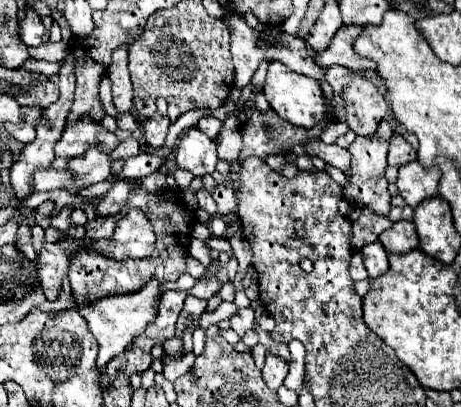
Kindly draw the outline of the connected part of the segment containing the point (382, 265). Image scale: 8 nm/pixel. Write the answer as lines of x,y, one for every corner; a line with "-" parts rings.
373,242
373,244
363,246
361,256
363,256
365,268
369,272
369,278
377,278
377,276
381,276
381,274
385,274
389,270
387,252
385,252
381,242

